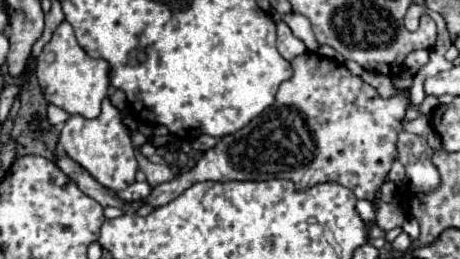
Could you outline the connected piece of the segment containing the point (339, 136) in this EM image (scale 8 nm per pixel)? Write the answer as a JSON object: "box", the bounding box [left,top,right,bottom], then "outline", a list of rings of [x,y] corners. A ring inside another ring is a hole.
{"box":[55,52,412,210],"outline":[[[307,52],[303,56],[297,56],[291,64],[293,64],[293,76],[281,84],[281,88],[277,92],[277,102],[273,104],[273,108],[267,108],[257,120],[249,122],[245,126],[245,132],[241,130],[237,134],[229,134],[229,136],[221,138],[217,142],[217,146],[213,146],[211,150],[207,150],[203,154],[203,158],[195,164],[193,170],[181,174],[179,178],[175,178],[171,182],[163,182],[163,184],[155,186],[151,196],[145,202],[125,204],[113,190],[109,190],[109,188],[101,186],[97,180],[93,180],[89,176],[89,172],[85,172],[77,162],[67,158],[63,152],[55,152],[55,164],[59,166],[59,170],[63,174],[67,174],[79,186],[79,190],[83,190],[87,196],[95,198],[101,206],[115,206],[115,208],[125,206],[125,210],[137,210],[141,204],[151,204],[155,208],[163,206],[163,204],[171,202],[175,196],[179,196],[183,190],[187,190],[189,186],[193,186],[197,182],[205,182],[205,180],[243,182],[243,180],[275,180],[275,178],[281,180],[281,178],[285,178],[285,180],[291,180],[297,190],[307,190],[319,182],[337,182],[337,184],[349,188],[357,198],[373,200],[373,192],[377,192],[377,188],[381,186],[381,182],[385,178],[385,172],[389,172],[391,162],[397,156],[395,140],[397,140],[397,134],[403,130],[401,120],[405,118],[405,112],[409,108],[409,96],[403,90],[411,88],[412,74],[403,70],[397,76],[393,76],[393,86],[399,92],[393,98],[385,100],[377,94],[377,90],[373,86],[365,84],[359,76],[351,74],[337,60],[329,60],[321,54]]]}

